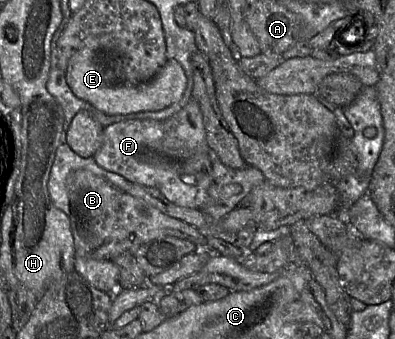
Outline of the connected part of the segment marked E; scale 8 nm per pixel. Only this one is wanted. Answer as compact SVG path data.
M84 46L68 60L66 81L74 95L107 115L161 110L178 102L187 87L184 69L175 59L168 59L151 80L141 84L118 82L116 77L115 58L108 51L90 50Z

